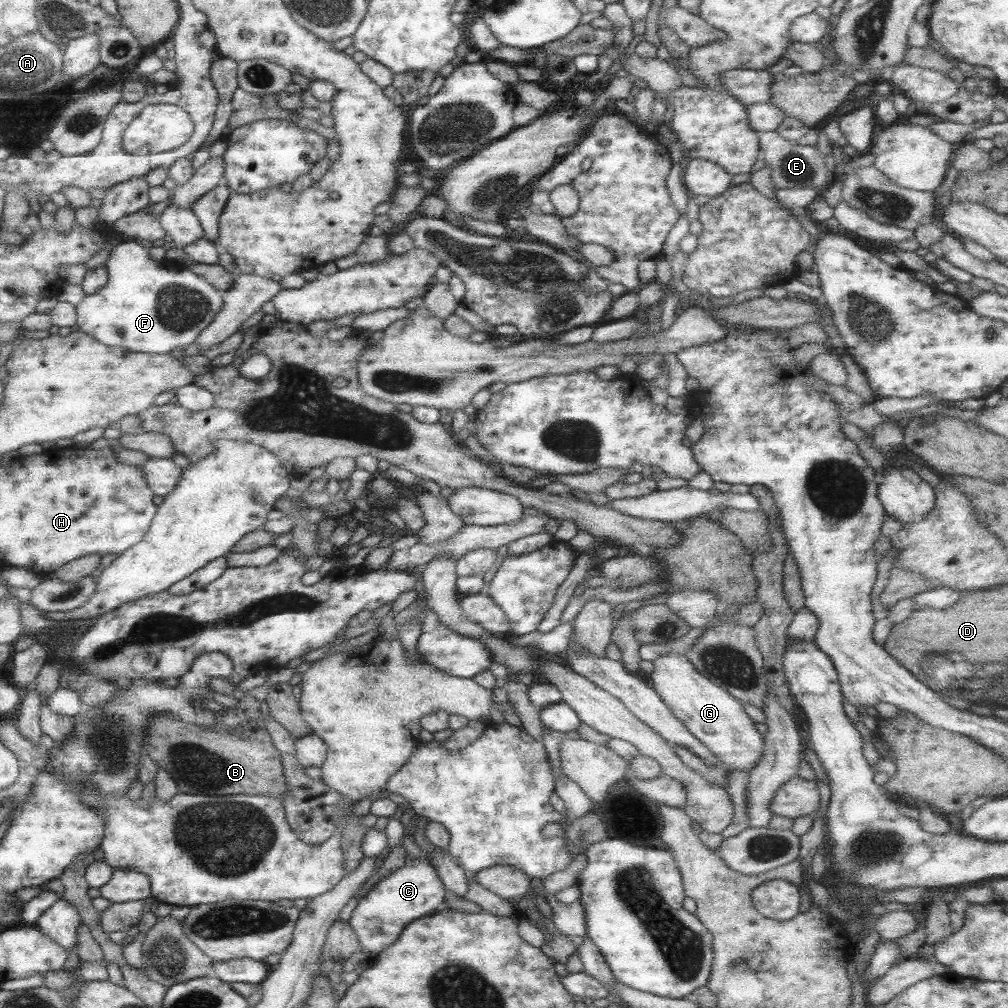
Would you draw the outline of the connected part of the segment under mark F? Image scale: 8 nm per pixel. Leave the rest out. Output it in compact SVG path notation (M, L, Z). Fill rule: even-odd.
M136 241L115 246L104 265L107 265L107 283L100 290L85 295L75 306L75 329L92 336L102 344L122 347L130 352L168 354L176 348L186 348L195 342L200 331L214 320L223 305L222 292L207 280L189 268L178 270L167 261L154 261L148 249Z

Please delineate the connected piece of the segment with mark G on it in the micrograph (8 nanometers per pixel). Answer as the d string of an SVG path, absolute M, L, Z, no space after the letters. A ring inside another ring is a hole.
M668 653L653 664L653 673L647 681L692 736L704 744L723 768L751 771L762 758L765 735L756 730L755 721L748 717L743 704L697 672L684 655Z

